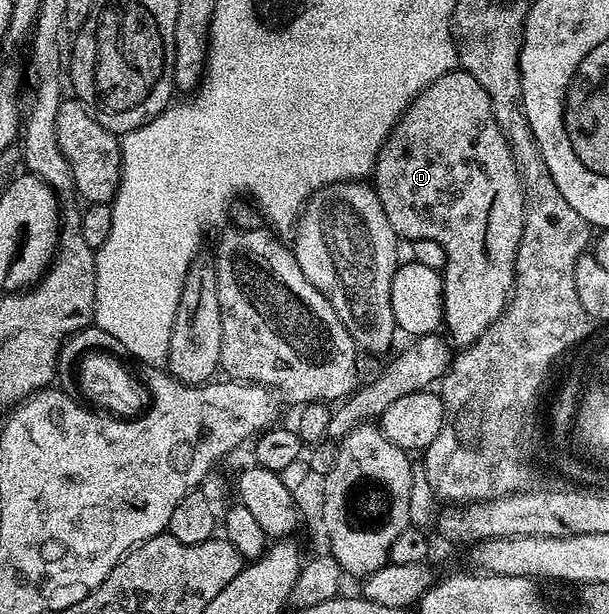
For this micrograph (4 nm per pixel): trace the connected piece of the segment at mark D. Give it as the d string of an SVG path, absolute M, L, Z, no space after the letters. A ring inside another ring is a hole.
M463 70L448 72L443 74L443 78L431 82L431 86L424 88L407 105L405 113L401 115L397 125L393 127L391 134L385 139L385 145L381 147L381 152L377 155L377 163L373 166L371 183L377 190L377 197L383 206L383 214L387 214L387 222L391 222L391 226L402 241L430 240L431 242L439 242L439 246L443 246L443 254L445 255L443 273L445 282L443 286L443 302L445 303L443 314L445 319L443 328L448 339L458 349L468 348L503 315L509 304L509 297L513 295L515 258L519 250L519 242L523 238L523 222L525 221L525 195L523 194L521 179L515 170L515 162L511 158L507 138L503 138L503 130L499 130L499 122L495 122L495 114L491 110L491 98L487 98L487 90L483 90L483 86L479 86L479 82L475 82L475 78L471 78L471 74L467 74Z

